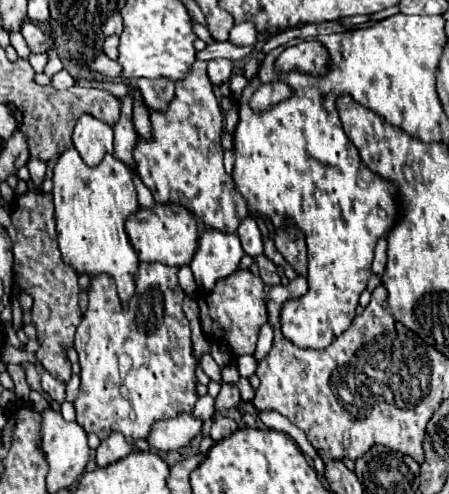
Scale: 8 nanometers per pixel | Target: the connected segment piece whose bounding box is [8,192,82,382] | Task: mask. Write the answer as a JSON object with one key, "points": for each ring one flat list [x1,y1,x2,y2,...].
{"points":[[28,192,16,198,16,208,12,212,12,226,8,230,14,242,14,270,16,282,22,290,30,292,34,298,32,320,36,324,36,334,40,348,36,352,44,370,48,370,60,382,70,380,70,360,66,358,66,348,72,346,76,326,82,320,78,306,78,272,62,260,58,240,56,240,56,218,52,194]]}

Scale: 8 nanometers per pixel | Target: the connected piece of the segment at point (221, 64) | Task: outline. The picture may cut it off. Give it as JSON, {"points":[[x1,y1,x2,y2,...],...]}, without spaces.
{"points":[[216,58,208,62,208,76,212,80,212,84,220,86,222,82,228,82,232,74,232,62,226,58]]}

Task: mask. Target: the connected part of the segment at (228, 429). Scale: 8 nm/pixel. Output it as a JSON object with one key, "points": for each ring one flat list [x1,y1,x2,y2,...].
{"points":[[216,418,214,424,212,424,212,430,210,430,210,438,216,442,216,440,222,440,226,436,230,436,232,432,238,430,238,424,232,420,232,418]]}

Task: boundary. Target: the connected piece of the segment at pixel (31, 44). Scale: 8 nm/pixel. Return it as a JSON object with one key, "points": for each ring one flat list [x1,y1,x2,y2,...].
{"points":[[24,22,20,32,22,32,22,36,24,36,24,40,26,40,26,44,28,44,28,48,32,52,42,54,42,52,46,52,52,46,52,36,46,34,42,28,38,28,32,22]]}

